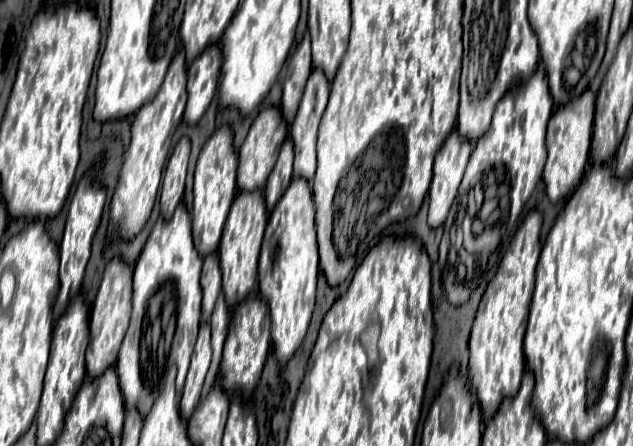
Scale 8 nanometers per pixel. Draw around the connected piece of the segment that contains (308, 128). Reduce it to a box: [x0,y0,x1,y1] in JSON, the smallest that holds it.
[291,70,331,182]

